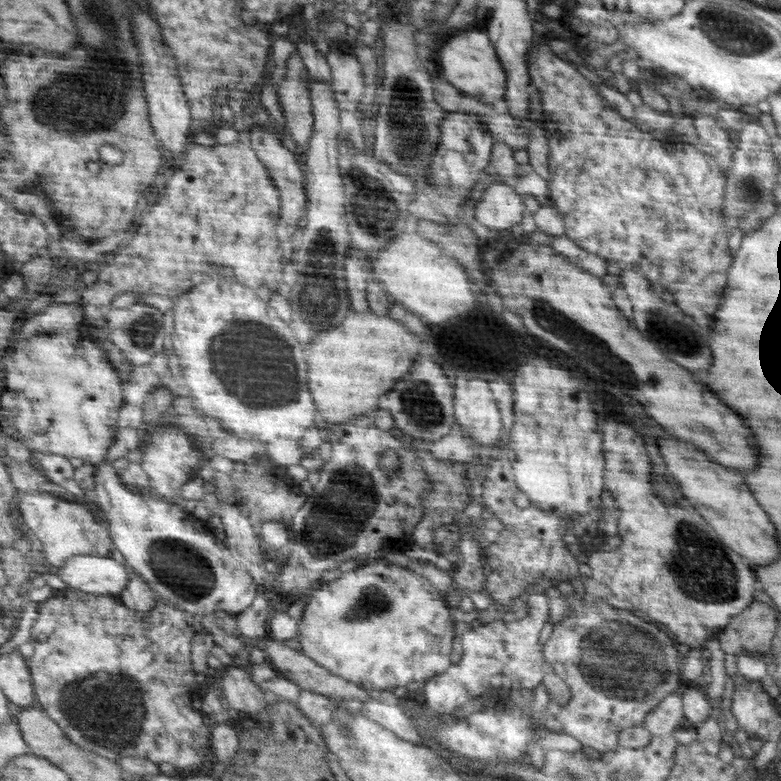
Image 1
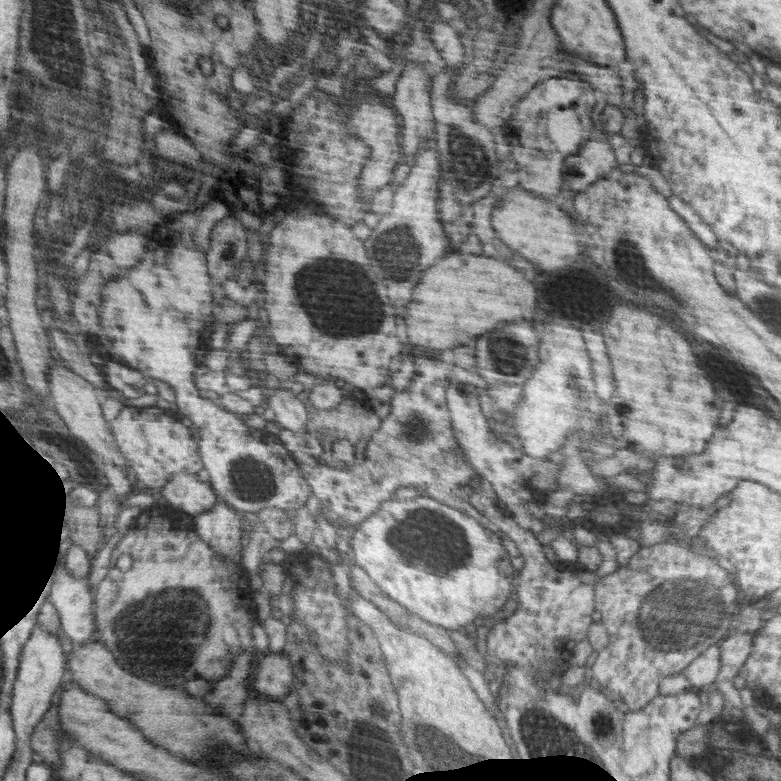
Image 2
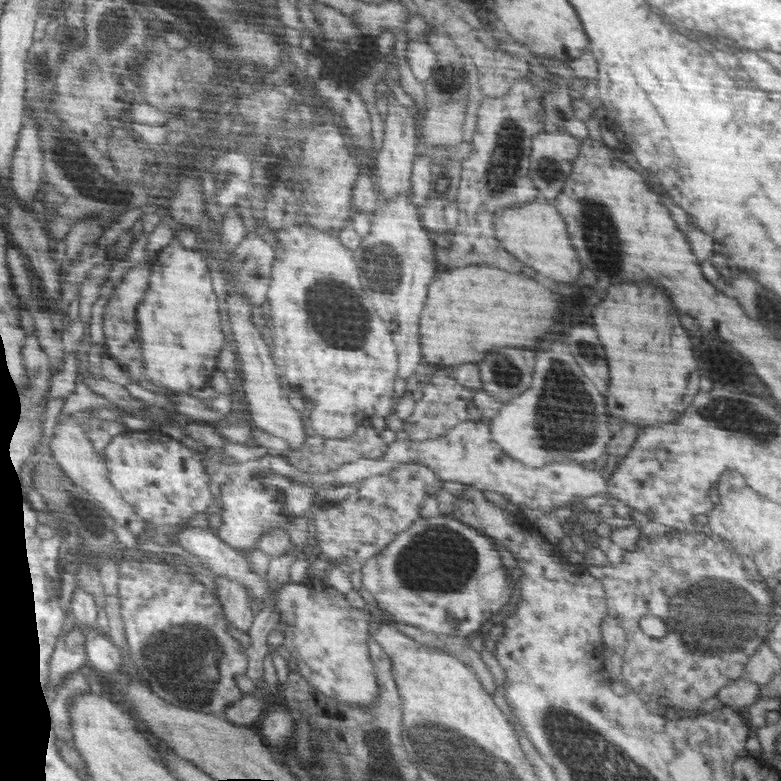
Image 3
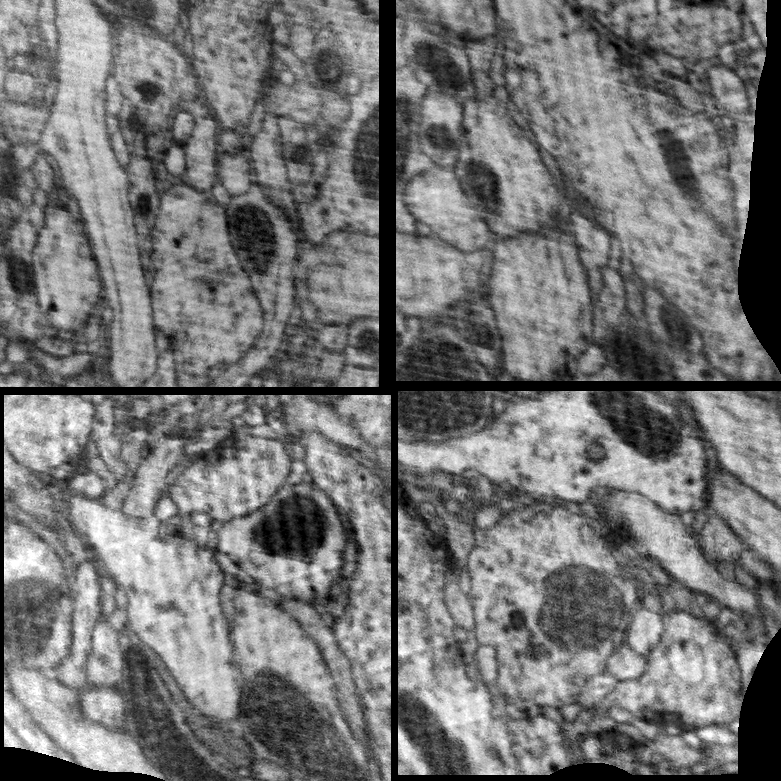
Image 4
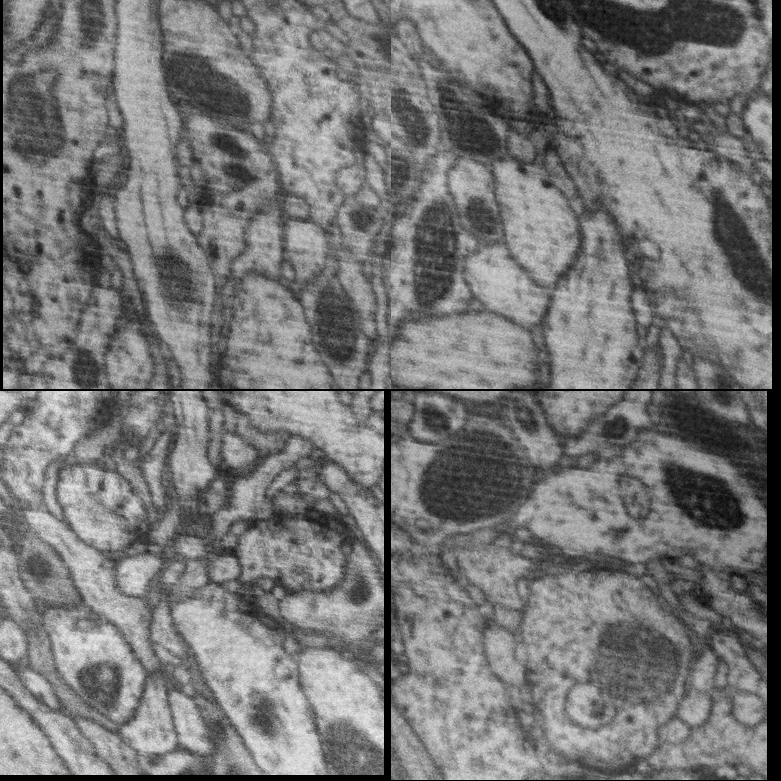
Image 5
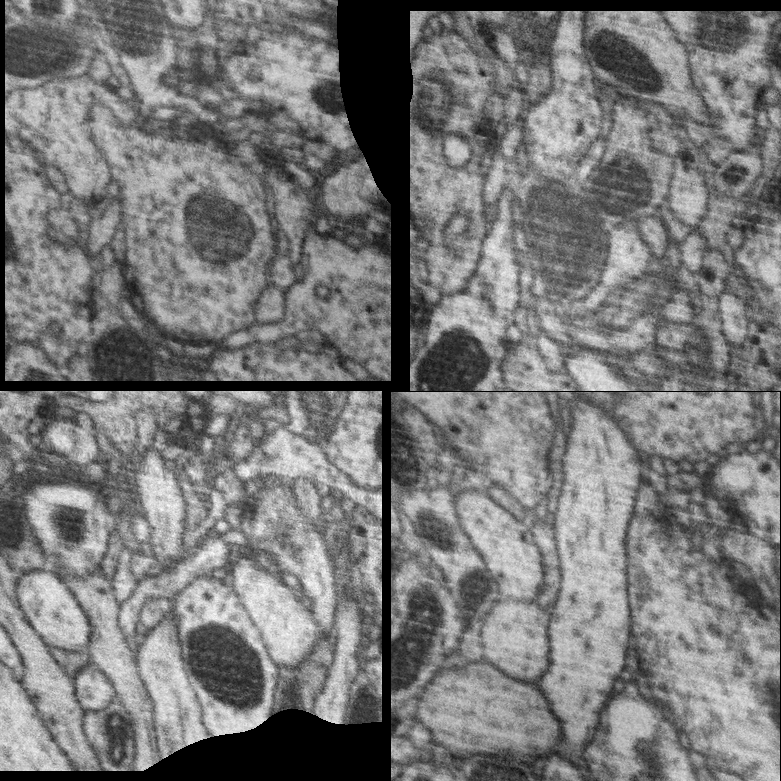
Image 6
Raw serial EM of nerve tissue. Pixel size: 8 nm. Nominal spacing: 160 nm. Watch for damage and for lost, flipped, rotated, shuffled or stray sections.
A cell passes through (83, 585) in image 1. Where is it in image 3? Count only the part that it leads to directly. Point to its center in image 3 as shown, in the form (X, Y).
(217, 554)

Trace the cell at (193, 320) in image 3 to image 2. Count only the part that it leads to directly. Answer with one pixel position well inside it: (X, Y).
(158, 325)

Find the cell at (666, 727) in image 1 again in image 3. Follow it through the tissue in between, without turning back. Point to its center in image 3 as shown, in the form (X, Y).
(763, 665)

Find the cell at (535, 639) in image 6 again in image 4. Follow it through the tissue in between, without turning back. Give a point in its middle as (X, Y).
(437, 197)

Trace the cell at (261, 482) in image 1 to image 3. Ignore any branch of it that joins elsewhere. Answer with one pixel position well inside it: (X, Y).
(319, 454)

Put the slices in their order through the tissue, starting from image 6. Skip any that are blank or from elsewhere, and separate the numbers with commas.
6, 5, 4, 3, 2, 1

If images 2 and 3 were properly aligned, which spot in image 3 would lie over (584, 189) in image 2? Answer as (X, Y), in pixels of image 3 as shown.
(564, 187)

